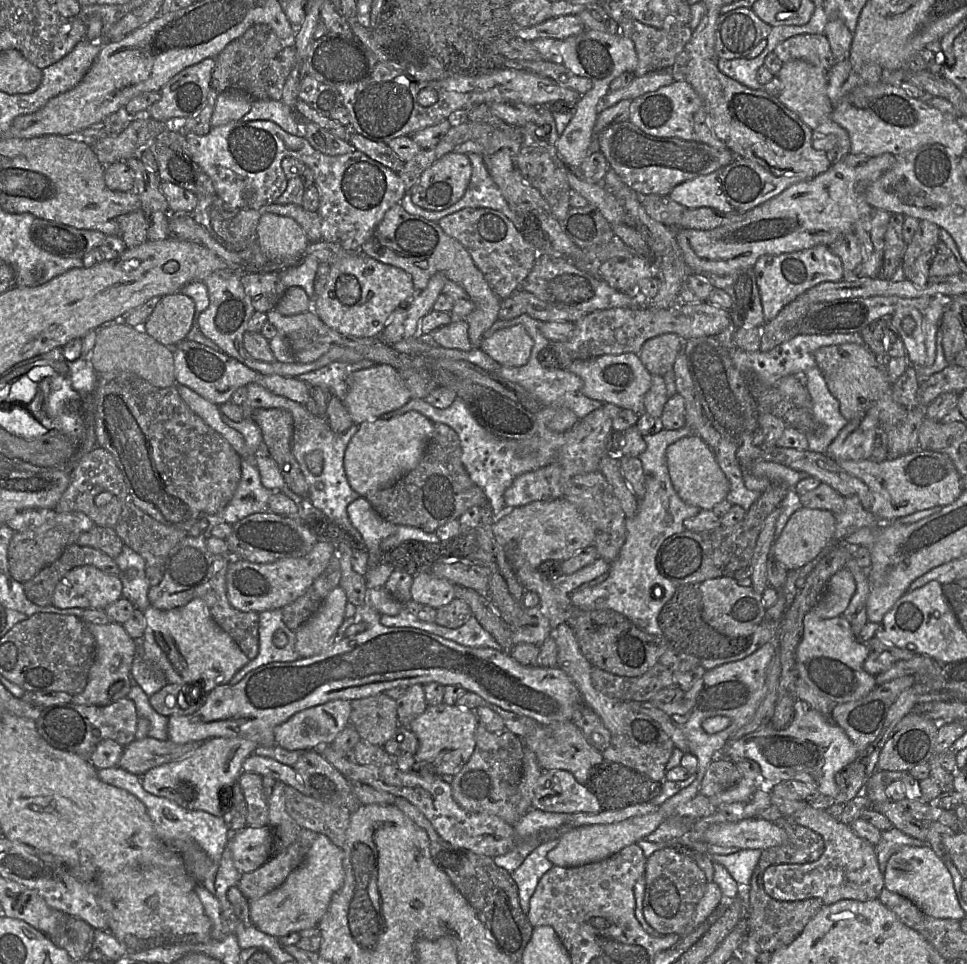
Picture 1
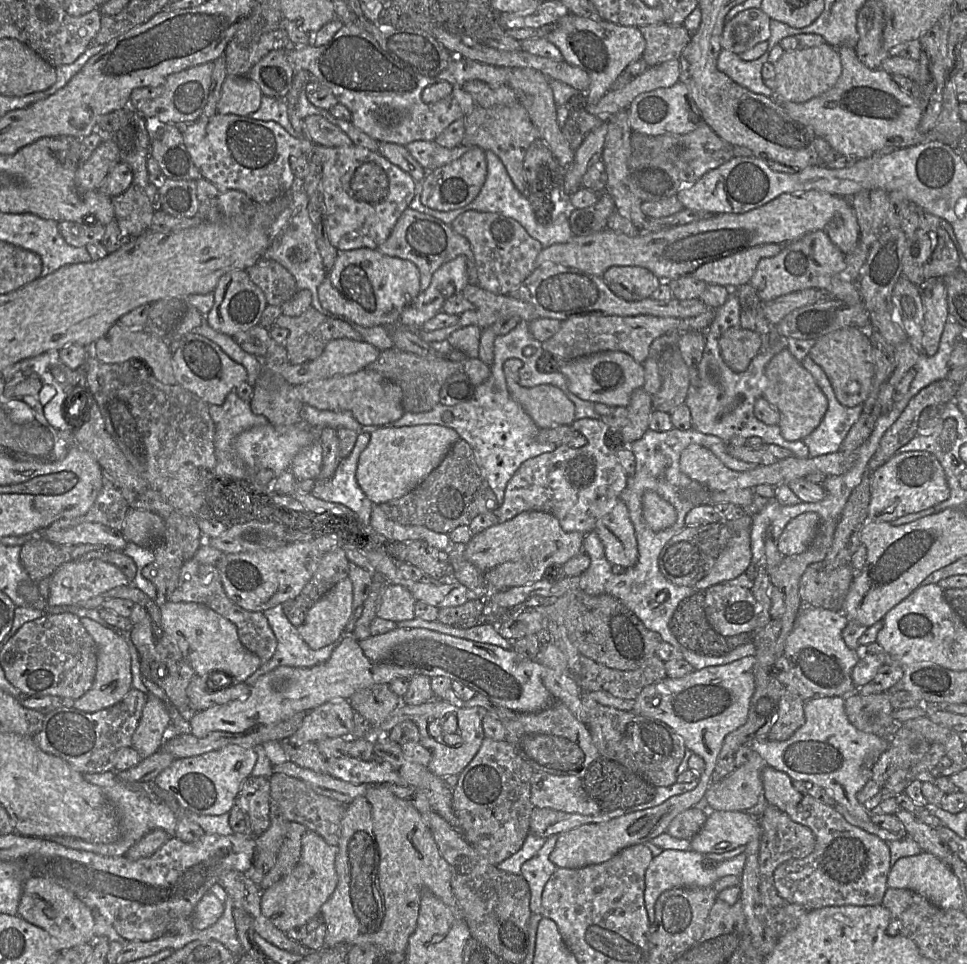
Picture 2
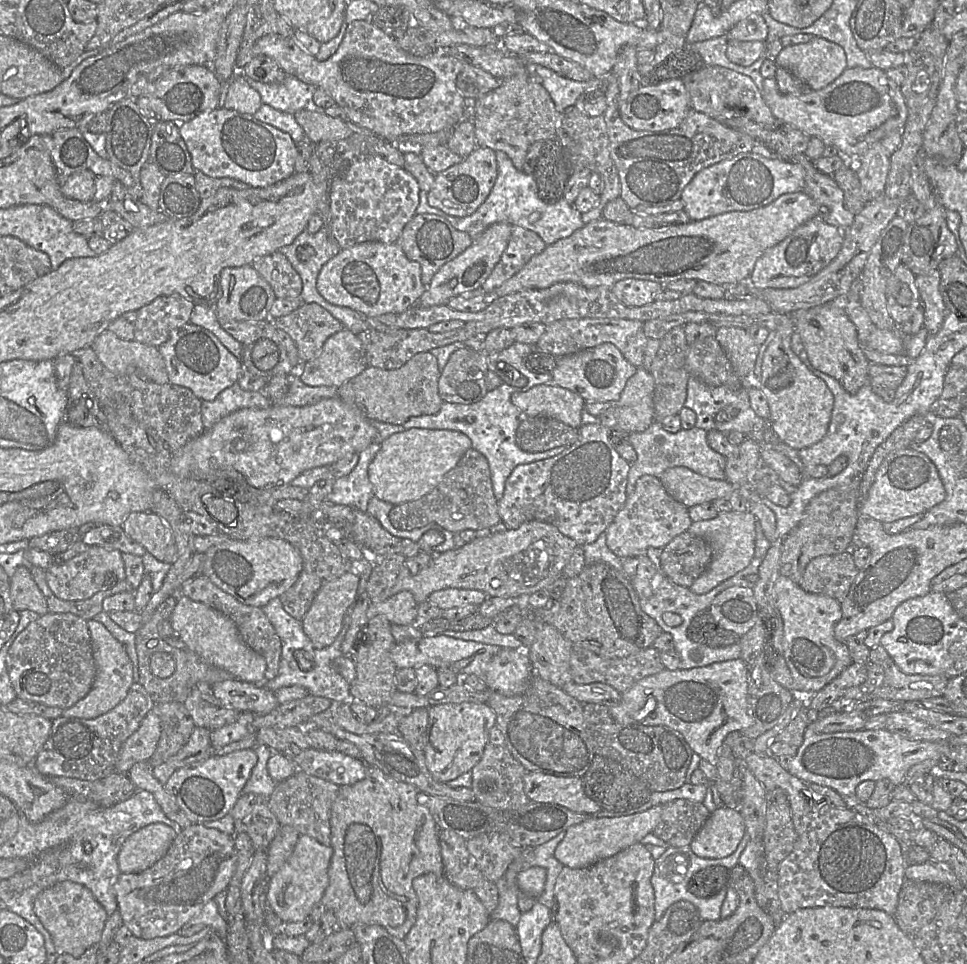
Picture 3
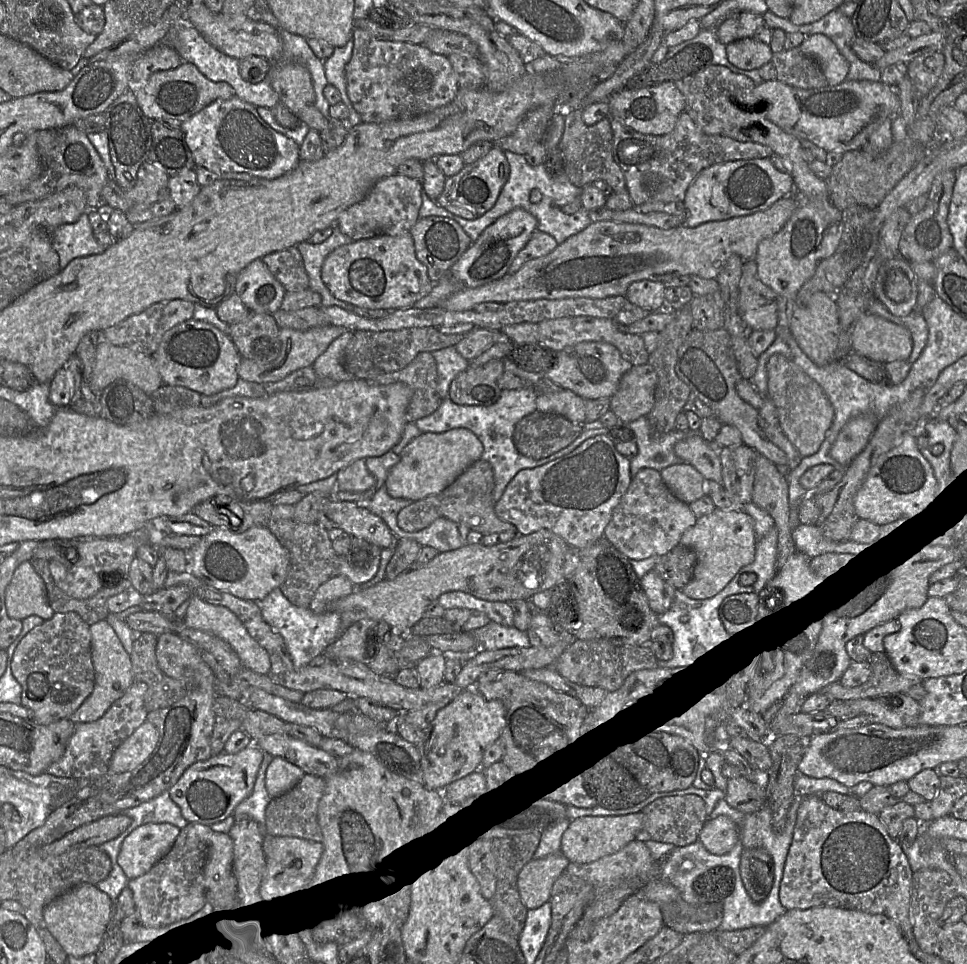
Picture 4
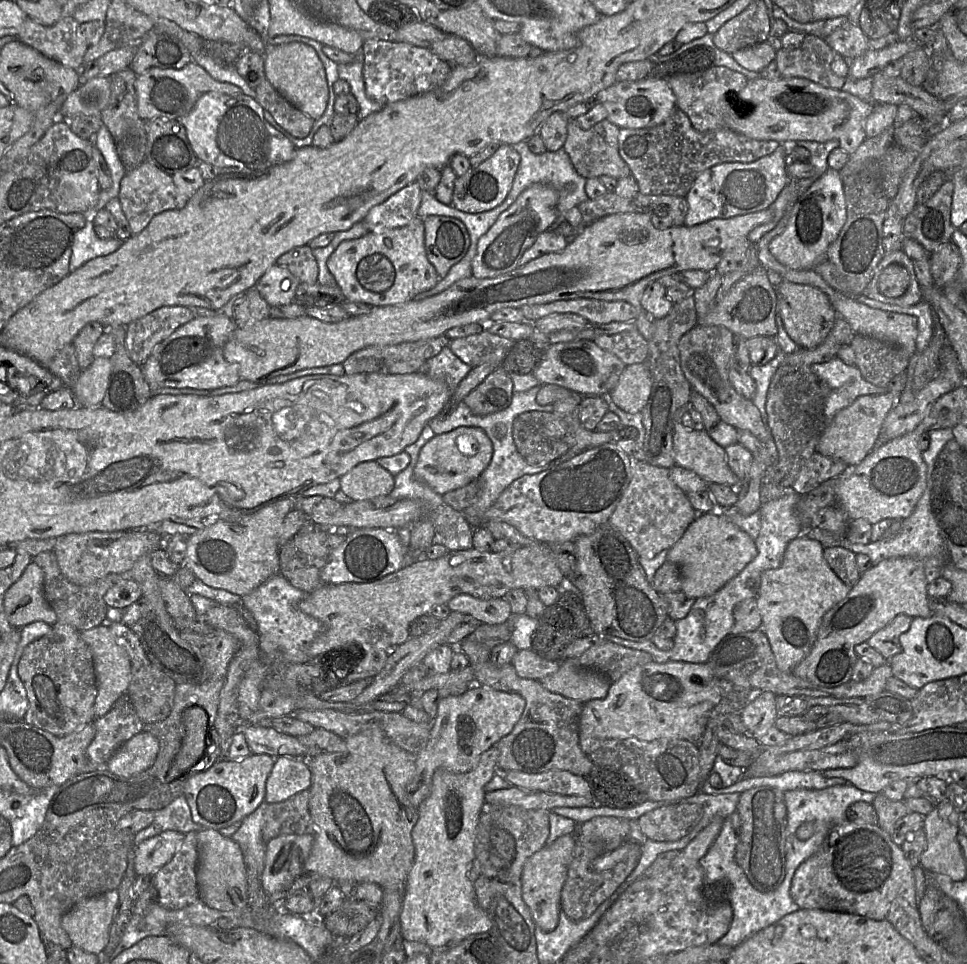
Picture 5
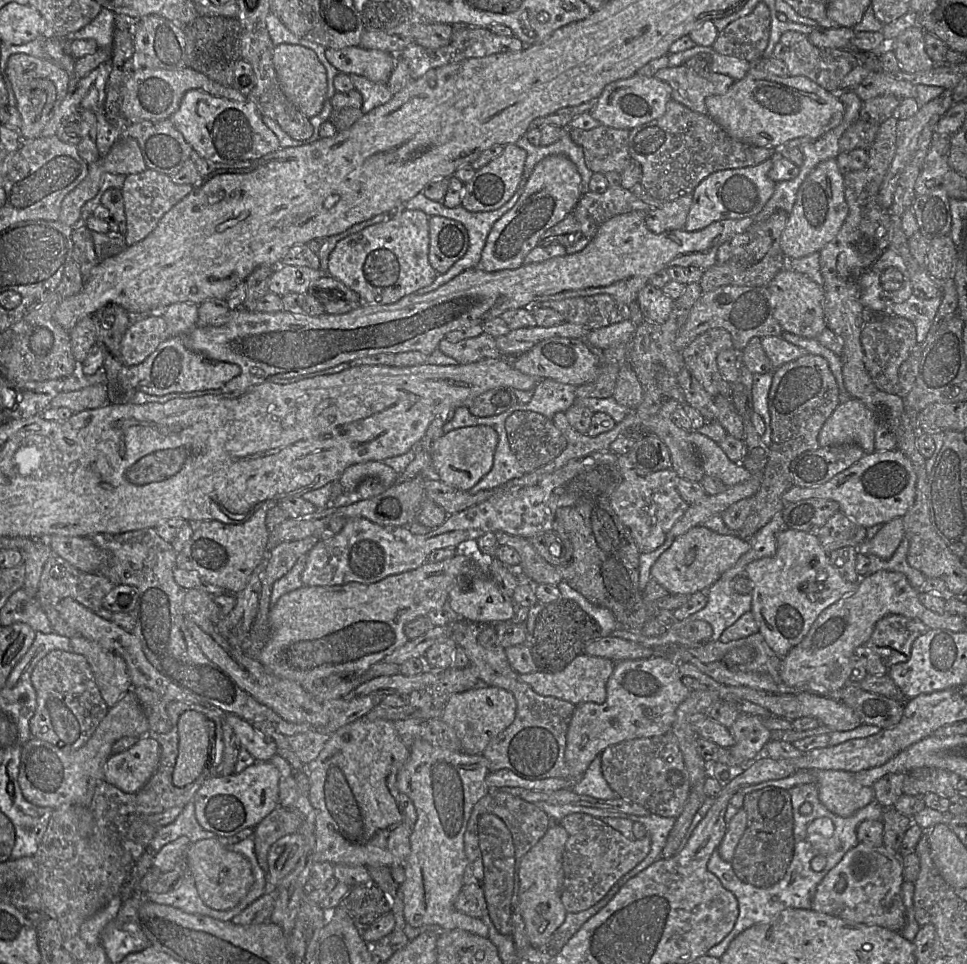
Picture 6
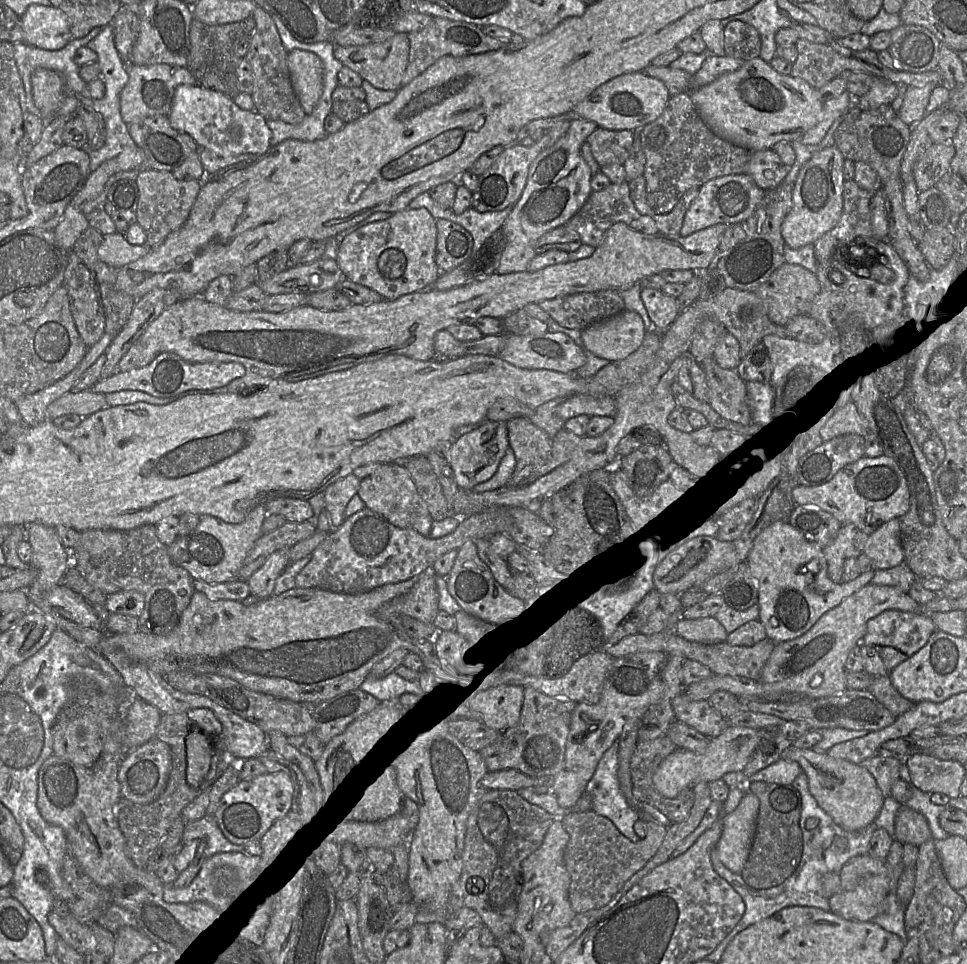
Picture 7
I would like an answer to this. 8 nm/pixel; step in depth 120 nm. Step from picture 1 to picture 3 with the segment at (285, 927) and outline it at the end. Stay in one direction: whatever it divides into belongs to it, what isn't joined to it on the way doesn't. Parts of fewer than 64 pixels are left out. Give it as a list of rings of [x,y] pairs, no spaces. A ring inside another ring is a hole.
[[[300,835],[292,854],[268,884],[267,906],[284,923],[305,919],[313,906],[321,901],[329,884],[328,868],[332,855],[333,848],[330,845],[325,846],[311,836]]]

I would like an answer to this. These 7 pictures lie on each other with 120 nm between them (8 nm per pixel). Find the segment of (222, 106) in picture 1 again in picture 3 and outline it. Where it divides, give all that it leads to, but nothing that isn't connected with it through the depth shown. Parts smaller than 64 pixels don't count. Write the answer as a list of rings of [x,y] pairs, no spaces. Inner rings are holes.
[[[235,74],[227,84],[223,107],[253,115],[262,105],[259,93],[246,81],[245,75]]]

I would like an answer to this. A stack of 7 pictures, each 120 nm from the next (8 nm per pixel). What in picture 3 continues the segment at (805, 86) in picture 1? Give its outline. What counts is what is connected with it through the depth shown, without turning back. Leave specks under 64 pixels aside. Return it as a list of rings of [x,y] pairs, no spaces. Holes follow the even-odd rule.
[[[816,36],[807,43],[783,47],[775,64],[790,71],[814,91],[831,84],[847,68],[844,49]]]

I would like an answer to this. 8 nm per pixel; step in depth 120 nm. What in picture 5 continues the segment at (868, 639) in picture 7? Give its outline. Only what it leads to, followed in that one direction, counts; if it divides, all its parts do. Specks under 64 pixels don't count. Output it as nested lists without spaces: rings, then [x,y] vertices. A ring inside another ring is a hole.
[[[898,615],[887,626],[877,631],[867,642],[876,649],[888,662],[902,650],[899,637],[907,632],[912,623],[912,617]]]

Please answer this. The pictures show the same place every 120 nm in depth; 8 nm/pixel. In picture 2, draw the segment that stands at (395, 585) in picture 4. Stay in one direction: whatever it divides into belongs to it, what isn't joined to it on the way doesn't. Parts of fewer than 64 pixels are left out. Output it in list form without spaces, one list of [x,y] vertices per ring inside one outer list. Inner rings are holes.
[[[525,511],[505,522],[493,525],[474,535],[465,546],[464,556],[484,576],[491,592],[523,586],[543,579],[545,570],[552,565],[563,565],[583,548],[585,534],[566,532],[559,520],[550,513]]]

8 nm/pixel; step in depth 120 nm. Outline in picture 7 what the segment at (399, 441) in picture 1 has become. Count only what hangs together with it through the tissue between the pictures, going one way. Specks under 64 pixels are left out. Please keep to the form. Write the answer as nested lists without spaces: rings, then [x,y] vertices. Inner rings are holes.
[[[484,421],[480,427],[461,435],[452,442],[450,466],[460,489],[472,490],[476,485],[488,481],[494,476],[500,461],[510,447],[506,423],[503,421]]]

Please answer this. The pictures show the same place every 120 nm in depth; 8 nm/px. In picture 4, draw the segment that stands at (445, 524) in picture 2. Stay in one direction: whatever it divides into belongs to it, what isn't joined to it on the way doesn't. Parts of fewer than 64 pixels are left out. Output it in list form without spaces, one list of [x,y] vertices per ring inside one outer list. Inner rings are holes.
[[[481,458],[440,493],[429,495],[404,507],[397,515],[398,526],[404,531],[415,532],[429,526],[436,519],[444,517],[483,535],[504,531],[517,532],[513,524],[497,516],[493,501],[494,487],[493,468],[489,462]]]

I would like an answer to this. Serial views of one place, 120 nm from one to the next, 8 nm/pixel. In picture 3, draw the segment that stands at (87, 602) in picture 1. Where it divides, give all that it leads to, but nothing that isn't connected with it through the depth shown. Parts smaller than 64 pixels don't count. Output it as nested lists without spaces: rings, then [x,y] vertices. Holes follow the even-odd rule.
[[[90,546],[86,551],[46,570],[46,580],[53,594],[62,600],[86,600],[99,591],[107,590],[126,580],[122,553],[119,550]]]

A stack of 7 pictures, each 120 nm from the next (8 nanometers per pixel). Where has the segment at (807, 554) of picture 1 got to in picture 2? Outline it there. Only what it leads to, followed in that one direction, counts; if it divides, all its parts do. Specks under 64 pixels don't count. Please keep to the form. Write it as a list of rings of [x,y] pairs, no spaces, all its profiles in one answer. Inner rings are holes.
[[[806,512],[793,518],[781,533],[777,548],[784,556],[804,552],[815,538],[820,526],[820,517],[815,512]]]

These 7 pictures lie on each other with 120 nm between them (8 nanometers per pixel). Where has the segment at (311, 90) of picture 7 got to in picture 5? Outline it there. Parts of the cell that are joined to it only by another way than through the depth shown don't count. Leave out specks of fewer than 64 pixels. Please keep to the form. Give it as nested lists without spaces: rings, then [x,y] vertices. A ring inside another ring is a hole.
[[[302,42],[267,46],[264,67],[266,78],[285,99],[313,120],[322,117],[329,100],[329,88],[324,65],[313,47]]]

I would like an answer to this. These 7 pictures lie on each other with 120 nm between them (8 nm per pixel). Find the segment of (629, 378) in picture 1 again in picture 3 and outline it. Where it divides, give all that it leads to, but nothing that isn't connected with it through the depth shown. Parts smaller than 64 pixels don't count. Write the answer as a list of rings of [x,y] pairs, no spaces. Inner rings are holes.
[[[603,343],[561,357],[551,374],[553,384],[576,392],[586,402],[616,402],[620,398],[628,379],[636,371],[637,367],[627,361],[614,344]]]

